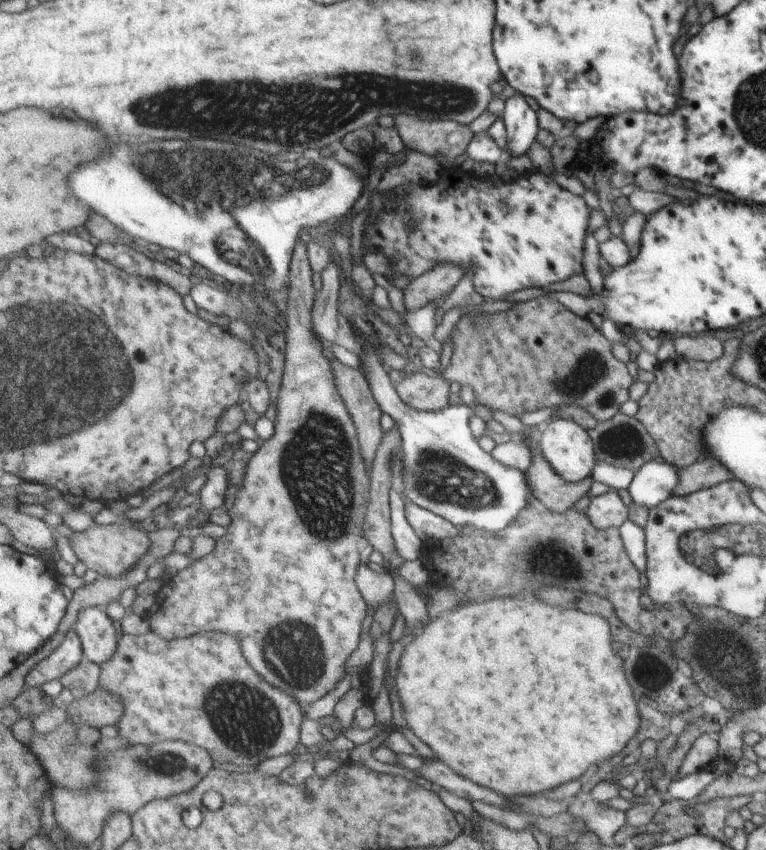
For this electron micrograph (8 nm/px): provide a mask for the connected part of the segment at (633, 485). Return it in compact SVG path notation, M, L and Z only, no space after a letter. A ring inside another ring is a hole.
M649 461L640 466L626 489L631 500L647 510L669 498L675 485L675 466Z

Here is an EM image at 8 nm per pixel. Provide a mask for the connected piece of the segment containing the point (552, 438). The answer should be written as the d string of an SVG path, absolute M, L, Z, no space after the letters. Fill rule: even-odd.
M566 418L547 422L545 430L541 432L536 442L540 455L549 463L551 470L556 472L565 482L578 483L589 476L595 458L593 458L593 441L585 430L575 421Z

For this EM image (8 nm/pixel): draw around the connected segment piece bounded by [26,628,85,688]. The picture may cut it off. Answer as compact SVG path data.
M72 628L67 632L63 642L26 676L27 687L39 688L51 680L61 680L84 658L81 637Z

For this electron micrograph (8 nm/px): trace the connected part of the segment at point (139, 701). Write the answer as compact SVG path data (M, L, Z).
M149 632L146 635L131 636L124 635L118 644L118 651L114 654L110 661L102 664L100 674L100 686L122 698L125 703L126 711L124 717L116 725L119 729L120 736L128 740L134 745L151 746L165 741L183 741L186 743L195 743L196 745L206 748L211 756L214 757L215 763L231 762L236 765L248 766L249 768L257 766L259 762L267 760L267 758L275 758L275 756L285 756L285 754L293 754L295 748L301 740L301 722L303 722L303 712L301 706L294 697L283 692L280 688L269 684L267 680L263 680L247 662L247 658L243 656L241 641L228 634L218 632L197 633L192 637L177 639L174 641L165 640L157 633Z

